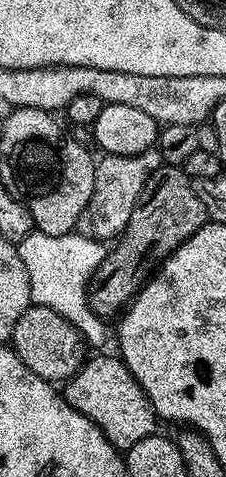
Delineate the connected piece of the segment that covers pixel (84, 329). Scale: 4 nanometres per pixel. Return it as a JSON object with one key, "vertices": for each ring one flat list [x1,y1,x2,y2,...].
{"vertices":[[37,230,29,233,16,247,19,258,26,266,27,275,30,276,33,303,48,307,66,319,89,347,91,345,94,350,103,349,107,325,92,310,90,285,96,270,104,262,107,247,99,239,80,232,46,236]]}

